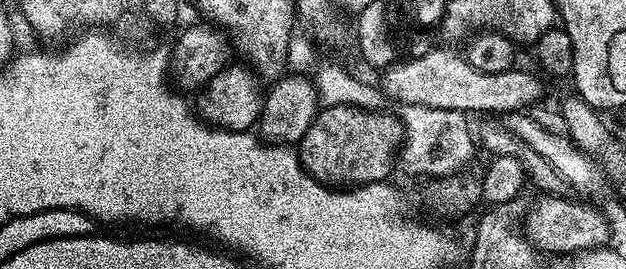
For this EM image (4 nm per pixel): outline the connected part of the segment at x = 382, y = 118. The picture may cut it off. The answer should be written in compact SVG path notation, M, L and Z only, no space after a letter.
M350 105L321 108L298 144L300 165L313 179L329 187L359 187L387 182L388 176L392 173L392 165L394 169L398 161L398 148L403 137L403 126L393 112L392 114L381 113Z

